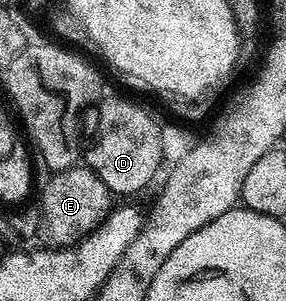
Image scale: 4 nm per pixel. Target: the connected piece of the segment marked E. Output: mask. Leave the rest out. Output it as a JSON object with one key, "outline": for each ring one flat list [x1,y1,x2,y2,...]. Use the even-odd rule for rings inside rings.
{"outline":[[86,166,56,171,49,177,41,194,41,210,37,212,38,239,51,248,72,245,106,217,111,206,111,193,105,188,104,182]]}

